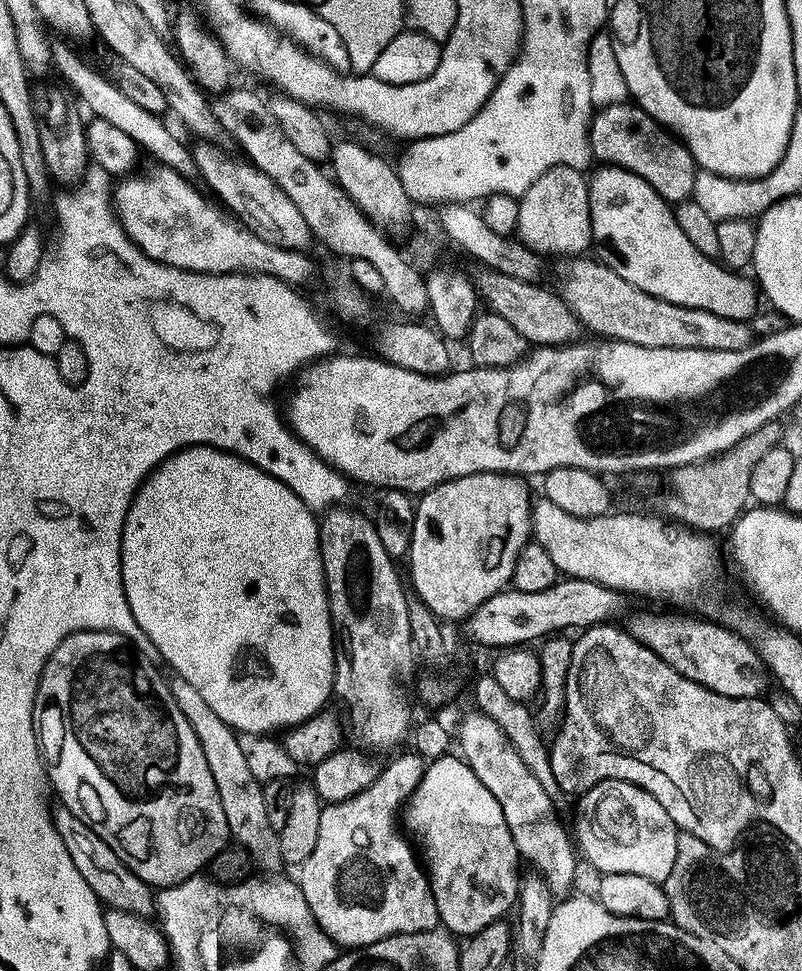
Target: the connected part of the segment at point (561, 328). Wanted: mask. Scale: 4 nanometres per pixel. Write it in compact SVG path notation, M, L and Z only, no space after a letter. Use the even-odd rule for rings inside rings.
M491 270L481 271L480 277L475 277L474 283L478 289L478 296L484 300L489 309L497 312L522 338L528 340L532 346L559 346L571 344L581 339L582 325L576 315L568 309L568 303L555 291L543 288L543 283L531 284L518 278L510 278L501 272Z

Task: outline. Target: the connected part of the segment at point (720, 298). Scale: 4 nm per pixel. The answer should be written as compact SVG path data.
M600 166L597 169L588 180L588 205L594 252L600 263L614 270L614 274L626 278L626 282L638 286L638 290L646 290L646 294L654 294L666 302L687 308L701 308L731 320L751 321L760 300L762 302L761 293L751 279L748 281L744 274L737 274L700 253L675 220L673 205L663 200L654 186L650 186L650 182L638 178L638 174L625 168Z

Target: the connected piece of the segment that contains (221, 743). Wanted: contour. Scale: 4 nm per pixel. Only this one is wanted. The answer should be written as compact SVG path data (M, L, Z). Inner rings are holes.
M173 675L168 680L168 688L172 691L174 702L178 702L178 710L182 710L186 722L190 722L190 730L198 734L198 746L202 746L202 754L206 754L206 766L210 766L210 774L214 774L214 786L218 786L218 798L222 798L222 811L226 813L229 837L248 851L253 865L264 871L261 873L279 873L276 871L285 867L279 852L279 834L270 826L266 814L264 784L254 778L253 771L249 769L237 733L226 722L222 722L214 710L210 710L202 694L198 694L198 690L194 690L186 678Z

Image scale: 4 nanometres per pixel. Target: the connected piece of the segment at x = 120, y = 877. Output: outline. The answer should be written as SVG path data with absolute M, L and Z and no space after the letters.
M60 806L57 809L54 819L58 834L61 835L66 850L70 850L70 859L74 861L78 874L86 878L86 886L94 890L101 905L145 918L151 917L154 912L154 892L148 883L134 875L122 862L122 858L118 858L118 854L114 854L114 850L106 846L106 842L102 842L102 838L98 838L98 834L86 826L86 822L82 822L82 818L75 816L69 808Z

